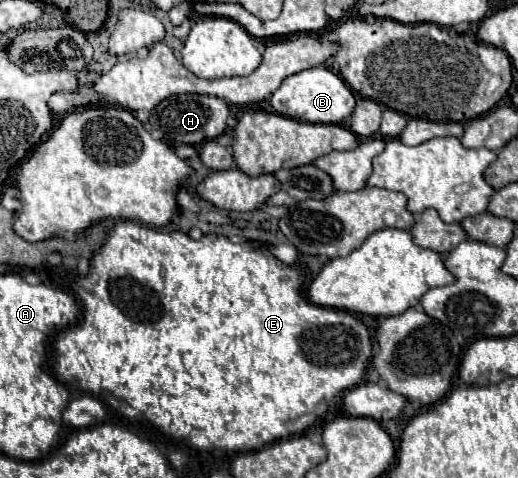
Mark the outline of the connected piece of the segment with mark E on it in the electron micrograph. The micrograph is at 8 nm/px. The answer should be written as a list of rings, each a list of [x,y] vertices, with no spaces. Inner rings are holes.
[[[118,221],[118,223],[114,225],[114,229],[110,231],[106,245],[94,255],[94,259],[92,259],[92,267],[90,267],[90,271],[86,273],[86,277],[80,277],[78,281],[72,283],[72,291],[74,291],[76,295],[80,295],[80,303],[82,303],[82,319],[80,319],[78,325],[68,327],[64,333],[60,333],[60,335],[56,337],[56,341],[54,341],[54,373],[56,373],[56,377],[58,377],[60,381],[70,383],[70,385],[76,385],[76,387],[80,387],[80,389],[84,389],[84,391],[90,391],[90,395],[94,395],[94,397],[100,397],[100,401],[104,401],[108,407],[116,409],[116,411],[122,413],[124,417],[150,421],[152,425],[160,427],[162,433],[170,435],[170,437],[176,439],[176,441],[184,441],[184,443],[190,445],[190,447],[196,447],[196,449],[208,449],[208,447],[214,447],[214,449],[220,449],[220,451],[226,451],[226,453],[258,451],[258,447],[266,447],[266,445],[270,445],[270,443],[274,443],[274,441],[278,441],[278,439],[288,439],[290,435],[302,434],[308,427],[313,425],[318,419],[322,418],[326,411],[328,411],[328,407],[334,403],[334,399],[336,399],[340,393],[348,391],[350,387],[356,387],[356,385],[364,383],[364,371],[366,371],[366,367],[370,365],[372,355],[374,355],[374,351],[372,351],[372,335],[370,335],[368,327],[366,327],[360,319],[356,319],[356,317],[354,317],[352,313],[348,313],[348,311],[326,309],[326,307],[318,307],[318,305],[310,303],[306,297],[302,297],[302,285],[304,285],[304,275],[302,275],[296,267],[290,267],[290,265],[278,261],[278,259],[270,253],[268,247],[260,247],[260,249],[256,249],[256,247],[252,247],[250,243],[232,243],[232,241],[230,241],[228,237],[224,237],[224,235],[204,235],[202,239],[194,241],[194,239],[190,239],[190,237],[188,237],[186,233],[182,233],[182,231],[160,233],[160,231],[154,231],[154,229],[142,227],[142,225],[132,223],[132,221]]]

